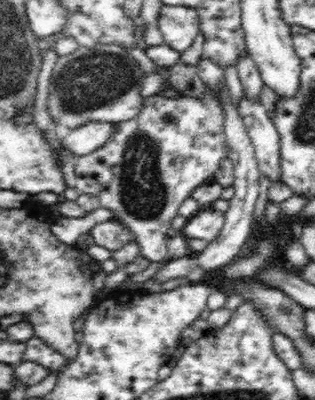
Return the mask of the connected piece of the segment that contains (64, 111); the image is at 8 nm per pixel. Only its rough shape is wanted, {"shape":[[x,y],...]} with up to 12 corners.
{"shape":[[118,44],[53,66],[55,122],[131,120],[143,72]]}

